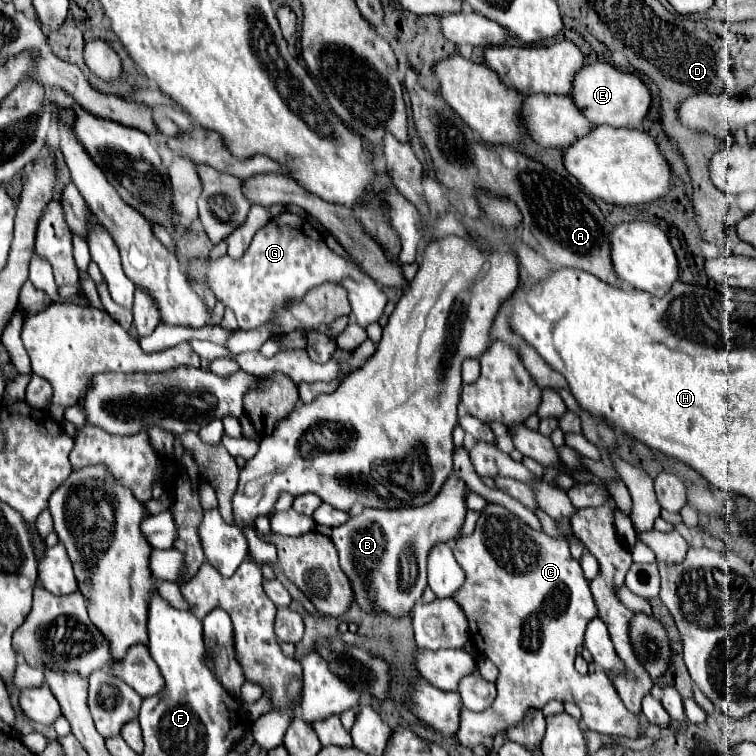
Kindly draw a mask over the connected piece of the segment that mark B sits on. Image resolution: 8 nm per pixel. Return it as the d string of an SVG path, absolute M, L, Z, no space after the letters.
M455 472L443 484L441 492L425 506L377 510L365 508L359 516L333 528L331 540L339 552L339 564L349 576L357 604L371 610L377 606L383 612L401 616L411 612L415 600L427 586L427 556L441 544L455 540L461 534L467 506L467 484Z

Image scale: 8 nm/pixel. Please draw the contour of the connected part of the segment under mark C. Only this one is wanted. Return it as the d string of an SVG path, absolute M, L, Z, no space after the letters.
M489 502L477 520L475 532L453 542L453 554L467 572L465 584L453 598L467 614L469 633L479 652L483 644L483 654L499 668L499 678L495 682L499 694L493 706L485 712L471 712L467 708L461 710L461 728L457 732L461 746L473 750L477 744L485 744L487 750L491 750L491 742L497 732L507 730L511 722L517 724L523 720L529 708L543 708L549 700L575 702L581 708L583 724L589 730L597 730L605 736L625 736L637 740L641 722L633 712L629 714L617 690L613 688L611 678L603 670L595 670L593 674L579 674L573 666L577 647L583 645L585 628L597 616L597 608L593 604L589 582L585 580L579 562L571 558L567 540L559 540L547 536L545 532L533 530L507 508Z

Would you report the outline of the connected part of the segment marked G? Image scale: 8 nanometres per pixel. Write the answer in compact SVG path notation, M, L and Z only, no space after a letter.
M291 212L275 216L265 228L261 228L243 258L233 260L229 256L223 256L215 262L191 262L189 272L203 284L209 282L209 286L217 294L217 300L221 300L235 312L241 330L253 330L267 324L273 318L275 310L283 310L291 302L301 300L301 296L323 282L345 284L349 302L353 304L355 320L363 328L377 322L387 306L387 296L375 284L375 280L365 276L365 272L361 272L357 264L347 264L345 258L329 250L321 234L309 224L309 220Z

